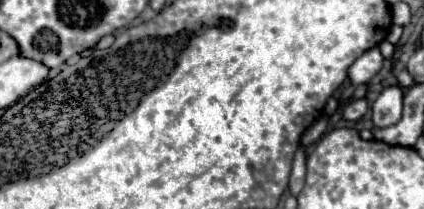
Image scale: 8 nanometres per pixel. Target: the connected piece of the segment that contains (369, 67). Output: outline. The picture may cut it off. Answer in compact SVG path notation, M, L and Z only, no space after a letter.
M379 47L369 49L365 55L361 55L361 57L349 67L351 84L342 92L341 97L344 99L351 97L356 87L361 85L361 83L367 83L381 67L383 67L383 57L381 57Z

